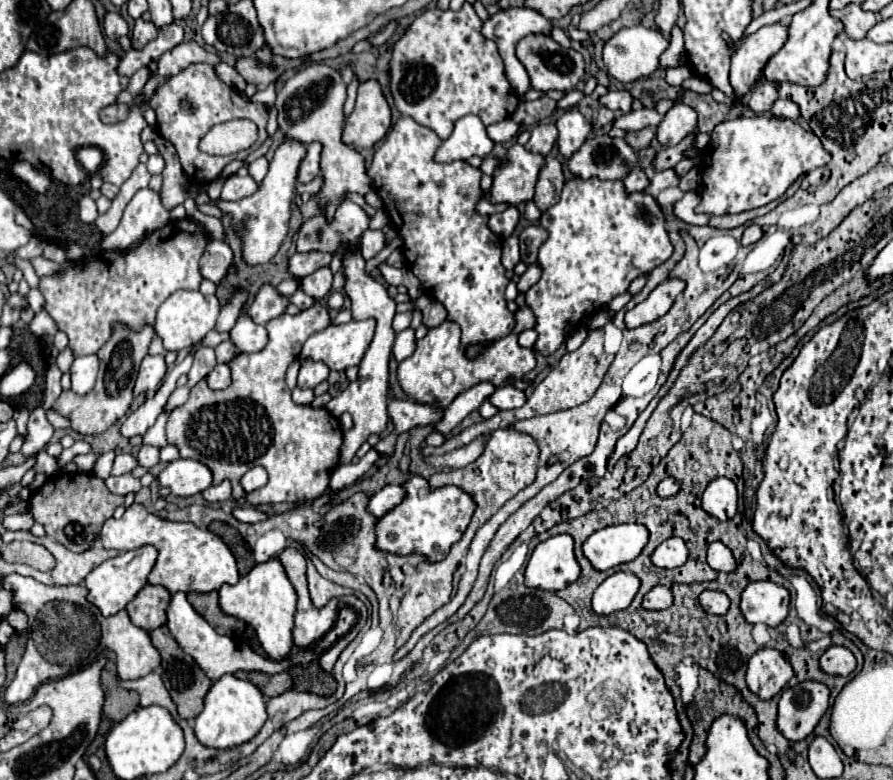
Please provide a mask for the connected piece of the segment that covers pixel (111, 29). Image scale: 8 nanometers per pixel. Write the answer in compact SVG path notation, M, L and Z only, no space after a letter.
M106 12L106 16L104 16L104 34L110 40L118 40L120 36L128 34L126 20L120 14L116 14L116 12Z

